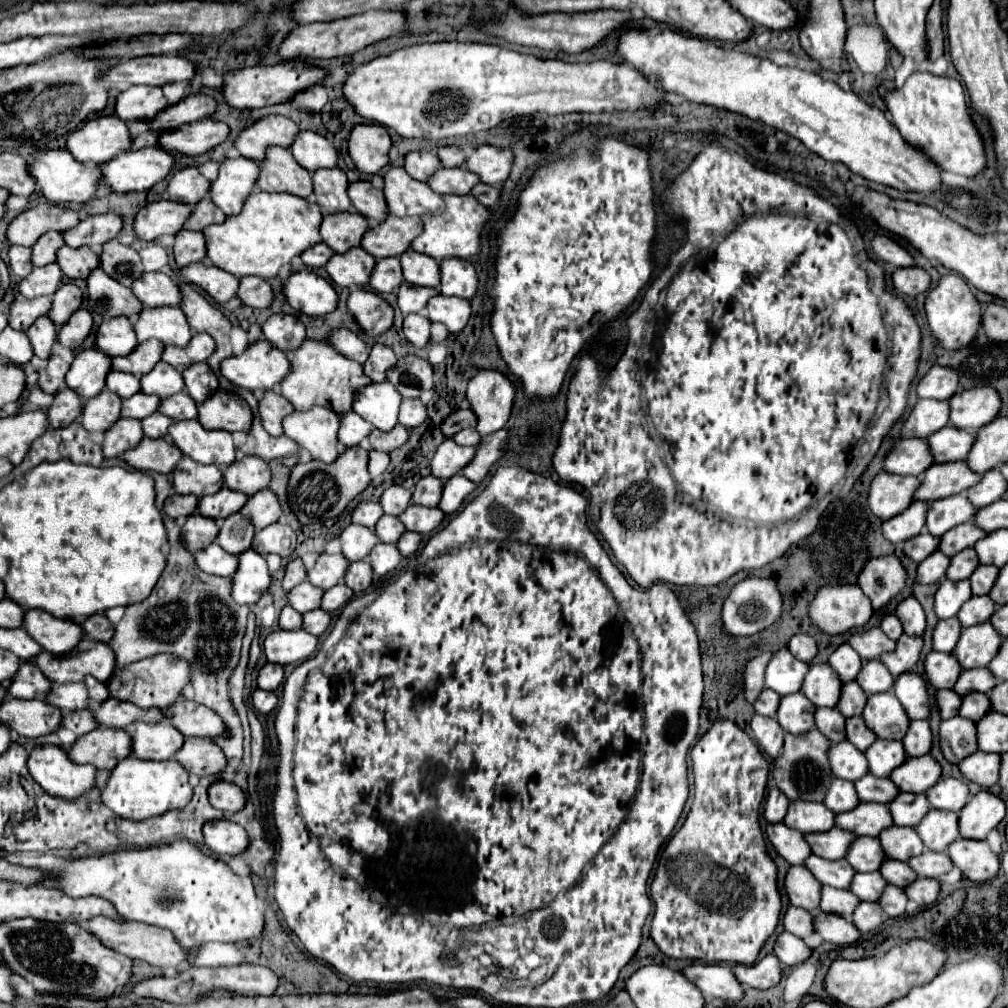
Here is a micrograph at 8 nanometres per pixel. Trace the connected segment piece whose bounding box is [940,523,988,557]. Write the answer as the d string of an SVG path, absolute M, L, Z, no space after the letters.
M962 523L954 529L950 529L948 533L942 535L942 541L940 541L940 551L942 553L948 553L948 557L960 553L962 549L968 549L968 547L974 547L980 539L984 539L988 533L982 531L978 525L974 523Z

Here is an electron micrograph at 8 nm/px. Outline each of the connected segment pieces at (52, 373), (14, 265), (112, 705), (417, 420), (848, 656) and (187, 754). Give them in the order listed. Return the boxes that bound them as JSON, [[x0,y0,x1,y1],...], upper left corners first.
[[38,355,70,395],[8,245,34,279],[94,699,166,729],[398,399,428,429],[828,643,862,683],[176,737,226,777]]

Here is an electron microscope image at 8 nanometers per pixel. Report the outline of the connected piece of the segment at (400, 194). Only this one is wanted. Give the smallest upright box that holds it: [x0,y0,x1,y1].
[384,167,444,215]

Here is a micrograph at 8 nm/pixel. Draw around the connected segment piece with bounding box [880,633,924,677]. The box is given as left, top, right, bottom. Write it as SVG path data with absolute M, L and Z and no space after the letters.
M904 633L898 639L896 651L884 653L880 657L880 661L890 669L890 673L894 677L898 677L902 673L908 673L908 671L914 671L918 659L920 659L920 653L922 653L922 645L924 645L924 641L920 637L908 637Z

